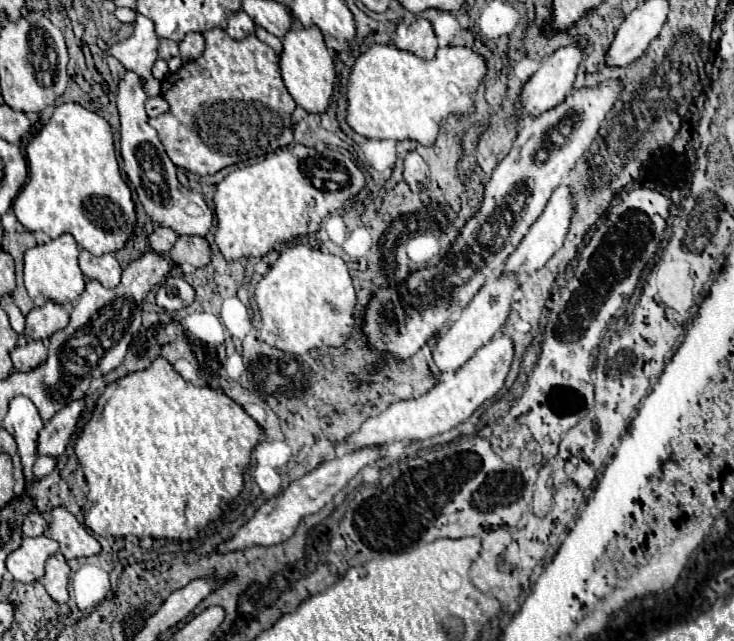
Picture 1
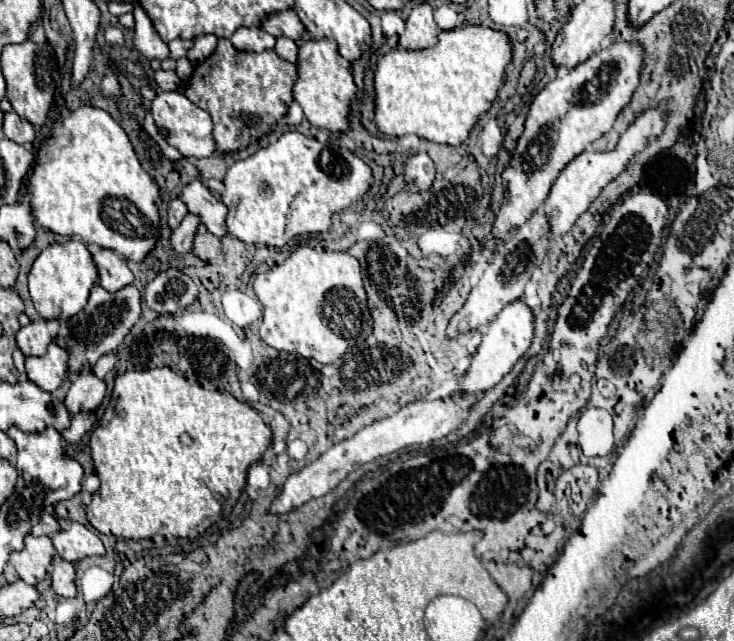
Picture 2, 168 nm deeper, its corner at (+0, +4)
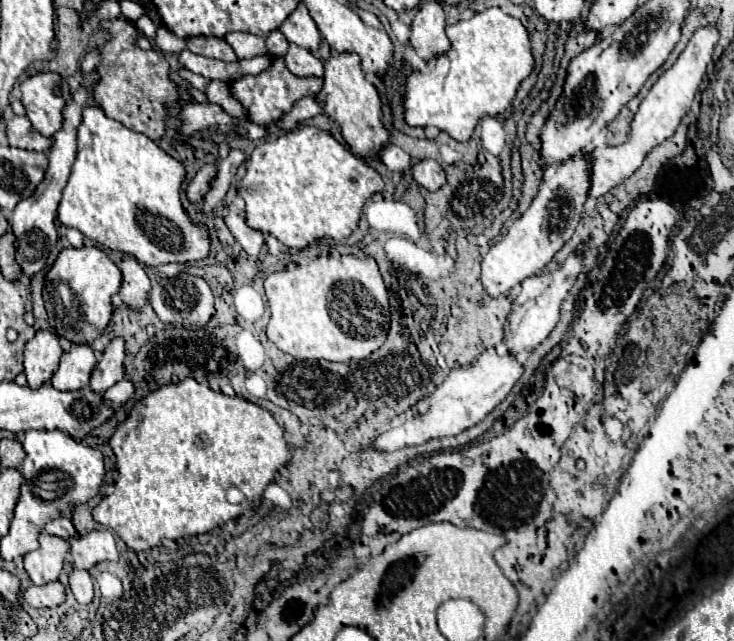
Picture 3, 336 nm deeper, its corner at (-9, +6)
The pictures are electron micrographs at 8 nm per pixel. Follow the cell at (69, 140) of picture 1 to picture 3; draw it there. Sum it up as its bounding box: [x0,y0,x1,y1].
[58,106,210,266]

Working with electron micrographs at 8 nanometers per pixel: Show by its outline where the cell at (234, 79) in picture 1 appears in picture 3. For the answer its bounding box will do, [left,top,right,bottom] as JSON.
[230,56,322,124]

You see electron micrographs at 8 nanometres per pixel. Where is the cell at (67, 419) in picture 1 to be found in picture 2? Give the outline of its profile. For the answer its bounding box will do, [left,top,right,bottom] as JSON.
[65,372,105,416]

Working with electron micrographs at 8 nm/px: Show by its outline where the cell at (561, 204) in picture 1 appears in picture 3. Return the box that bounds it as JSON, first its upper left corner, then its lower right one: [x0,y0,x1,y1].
[586,28,718,198]

